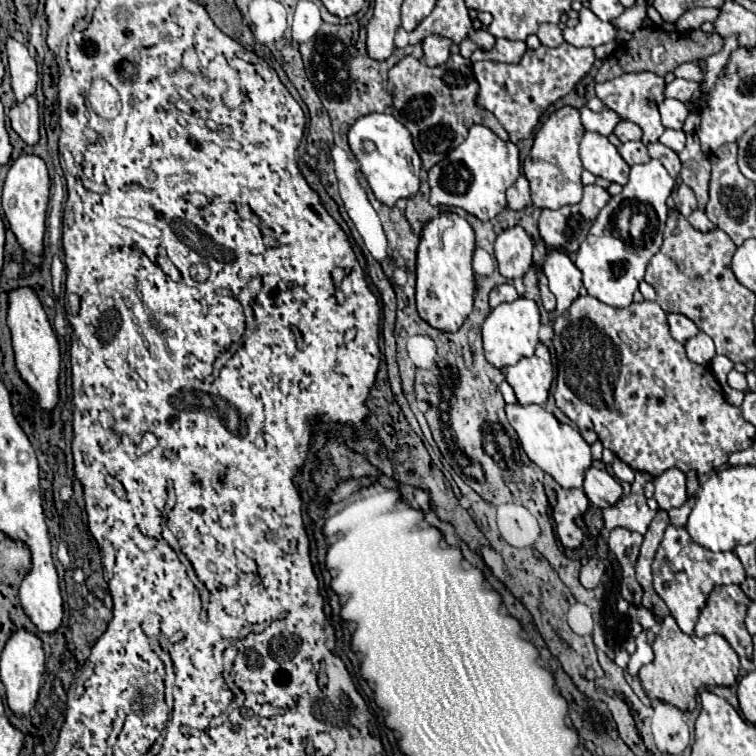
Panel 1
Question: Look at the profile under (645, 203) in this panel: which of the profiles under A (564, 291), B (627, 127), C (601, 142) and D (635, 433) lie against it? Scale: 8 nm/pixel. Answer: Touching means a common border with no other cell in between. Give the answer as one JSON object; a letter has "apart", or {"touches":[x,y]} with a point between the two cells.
{"A":{"touches":[580,271]},"B":"apart","C":{"touches":[628,176]},"D":{"touches":[605,303]}}

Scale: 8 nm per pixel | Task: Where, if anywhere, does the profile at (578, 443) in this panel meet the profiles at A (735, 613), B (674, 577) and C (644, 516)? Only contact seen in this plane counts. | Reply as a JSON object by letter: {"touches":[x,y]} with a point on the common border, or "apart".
{"A":"apart","B":"apart","C":"apart"}

